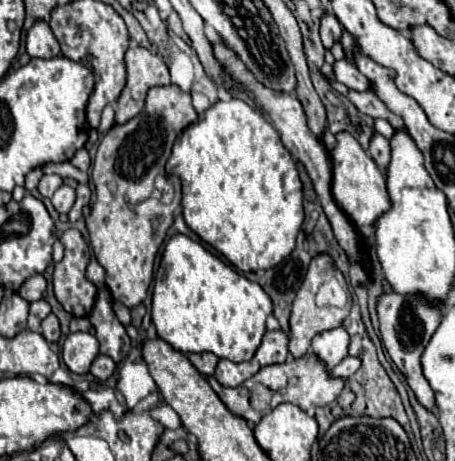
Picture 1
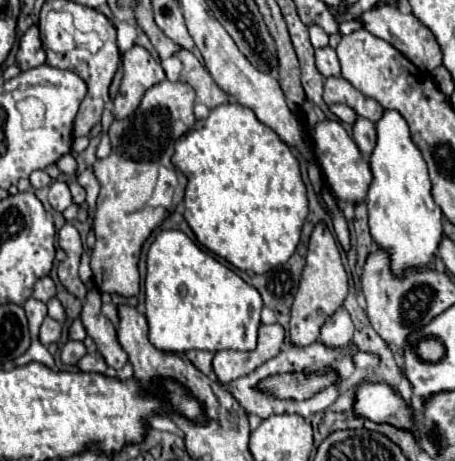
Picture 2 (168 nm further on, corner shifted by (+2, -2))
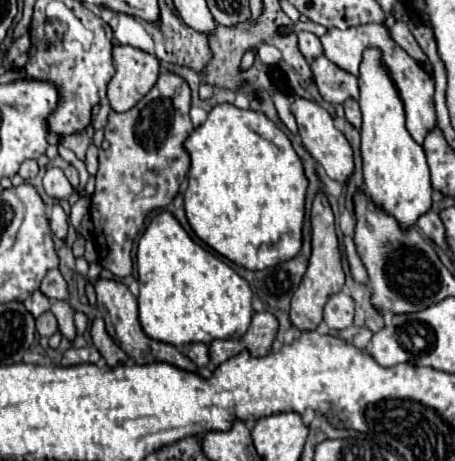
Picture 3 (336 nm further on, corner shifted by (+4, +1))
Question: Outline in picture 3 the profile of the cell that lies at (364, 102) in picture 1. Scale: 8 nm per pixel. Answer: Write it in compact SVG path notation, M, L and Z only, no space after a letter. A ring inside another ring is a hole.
M318 56L310 62L314 82L318 86L320 96L326 102L342 104L346 98L358 100L358 80L350 72L338 68L334 62L330 62L326 56Z

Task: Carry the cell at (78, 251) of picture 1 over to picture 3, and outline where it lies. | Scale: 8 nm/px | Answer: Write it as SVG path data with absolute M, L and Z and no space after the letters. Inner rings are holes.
M58 204L52 206L52 214L50 214L50 230L52 230L54 234L62 234L62 238L64 238L66 232L68 232L68 216L64 214L64 210L62 210Z

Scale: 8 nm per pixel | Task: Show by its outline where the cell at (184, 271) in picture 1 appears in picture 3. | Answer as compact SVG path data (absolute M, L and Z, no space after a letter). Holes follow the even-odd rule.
M160 212L150 220L138 242L136 266L140 282L138 316L150 338L182 346L246 334L252 318L248 282L218 256L198 246L170 212Z

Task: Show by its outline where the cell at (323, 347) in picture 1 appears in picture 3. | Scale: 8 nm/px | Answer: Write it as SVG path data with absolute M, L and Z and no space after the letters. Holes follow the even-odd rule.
M342 290L328 298L324 306L324 322L330 330L344 330L354 320L354 300L352 296Z

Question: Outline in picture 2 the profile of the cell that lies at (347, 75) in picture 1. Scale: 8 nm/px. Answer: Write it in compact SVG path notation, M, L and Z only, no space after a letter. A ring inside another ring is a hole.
M324 47L324 49L316 49L316 69L320 71L320 75L328 77L340 77L340 63L336 57L336 51L332 47Z

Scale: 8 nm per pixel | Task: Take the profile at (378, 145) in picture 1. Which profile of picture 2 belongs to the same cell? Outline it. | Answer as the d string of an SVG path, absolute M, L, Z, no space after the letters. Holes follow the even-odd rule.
M364 117L356 119L356 123L354 123L354 141L356 141L356 145L362 153L372 155L372 151L376 147L376 129L368 119L364 119Z

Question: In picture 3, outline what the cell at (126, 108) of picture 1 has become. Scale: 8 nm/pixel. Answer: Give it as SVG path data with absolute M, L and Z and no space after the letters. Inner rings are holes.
M114 46L112 54L116 74L108 82L108 102L112 110L126 112L156 84L160 60L134 46Z

